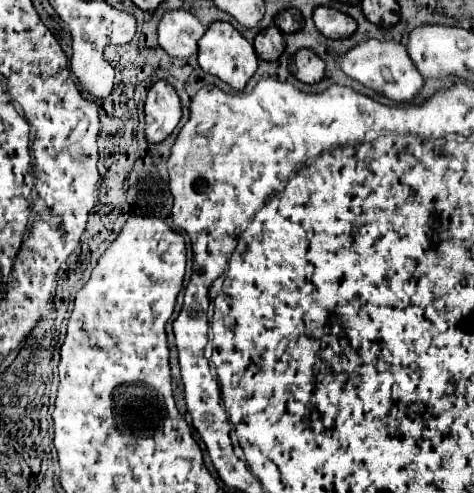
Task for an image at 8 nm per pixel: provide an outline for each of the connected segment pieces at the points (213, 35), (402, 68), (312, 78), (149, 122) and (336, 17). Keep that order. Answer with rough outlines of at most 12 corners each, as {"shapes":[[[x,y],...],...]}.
{"shapes":[[[230,23],[198,45],[206,73],[236,91],[258,69],[254,47]],[[368,39],[342,71],[392,101],[424,87],[406,47]],[[300,49],[290,61],[292,75],[308,85],[324,79],[324,61]],[[170,83],[152,85],[144,103],[150,143],[176,129],[182,107]],[[330,7],[314,11],[318,31],[344,39],[356,31],[350,15]]]}

